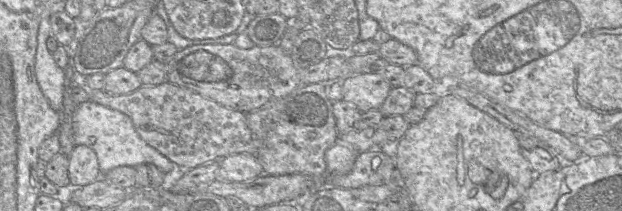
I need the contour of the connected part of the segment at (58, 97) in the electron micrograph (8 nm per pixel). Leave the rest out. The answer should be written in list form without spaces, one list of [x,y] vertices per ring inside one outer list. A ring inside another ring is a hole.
[[[44,17],[38,29],[35,56],[35,75],[38,85],[50,107],[61,112],[64,93],[64,70],[57,66],[53,55],[48,51],[46,41],[50,36],[49,17]]]

